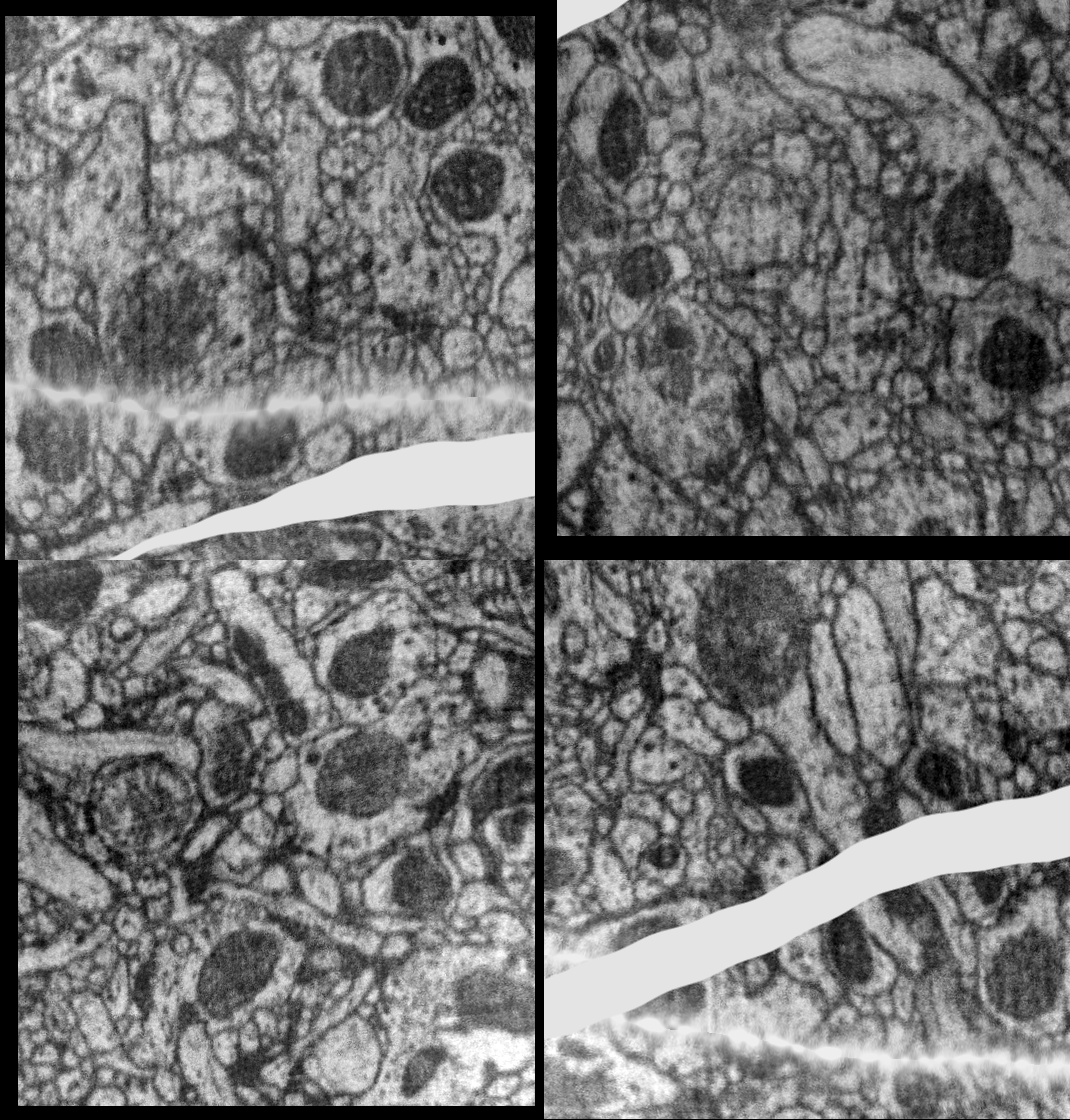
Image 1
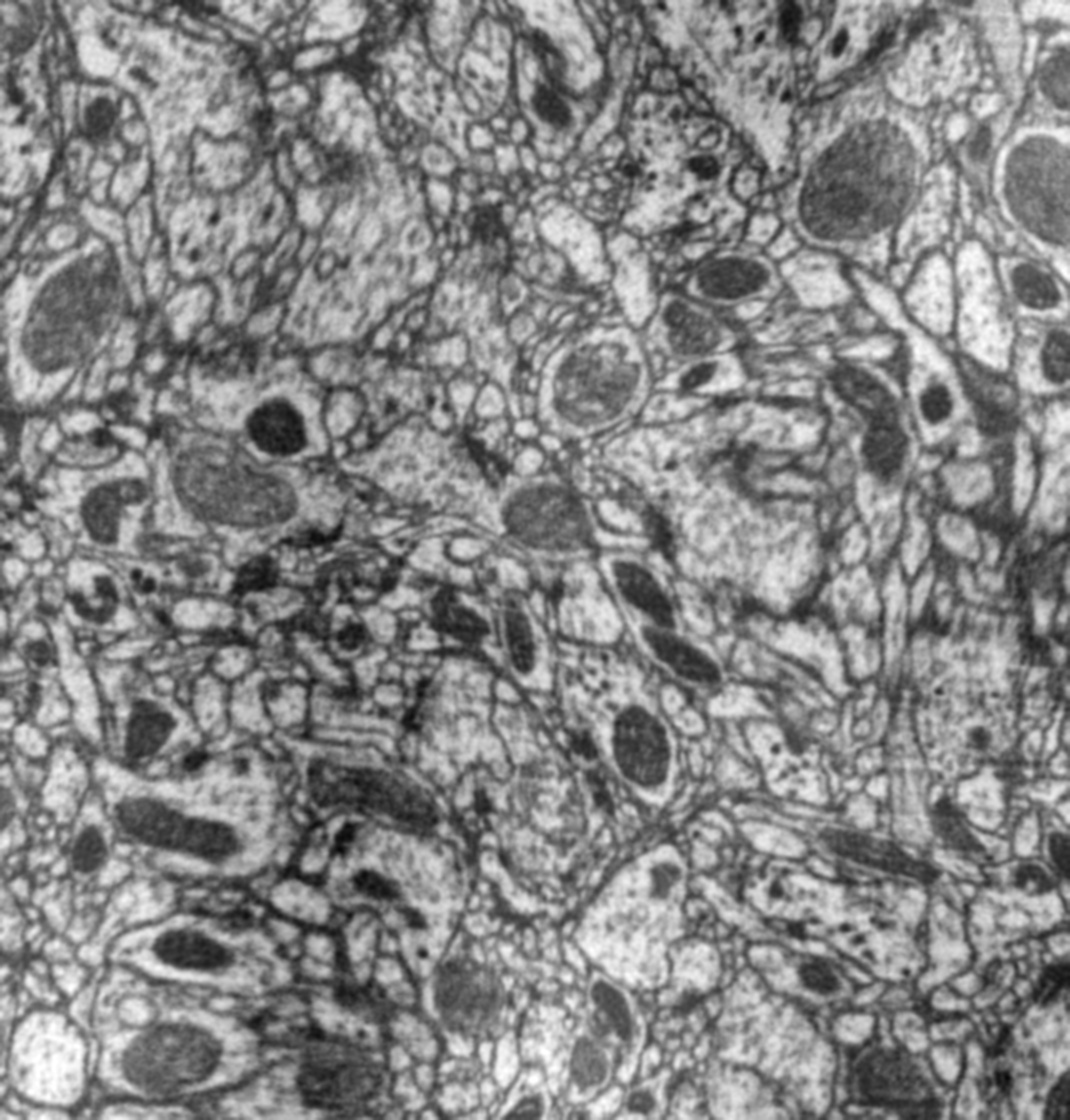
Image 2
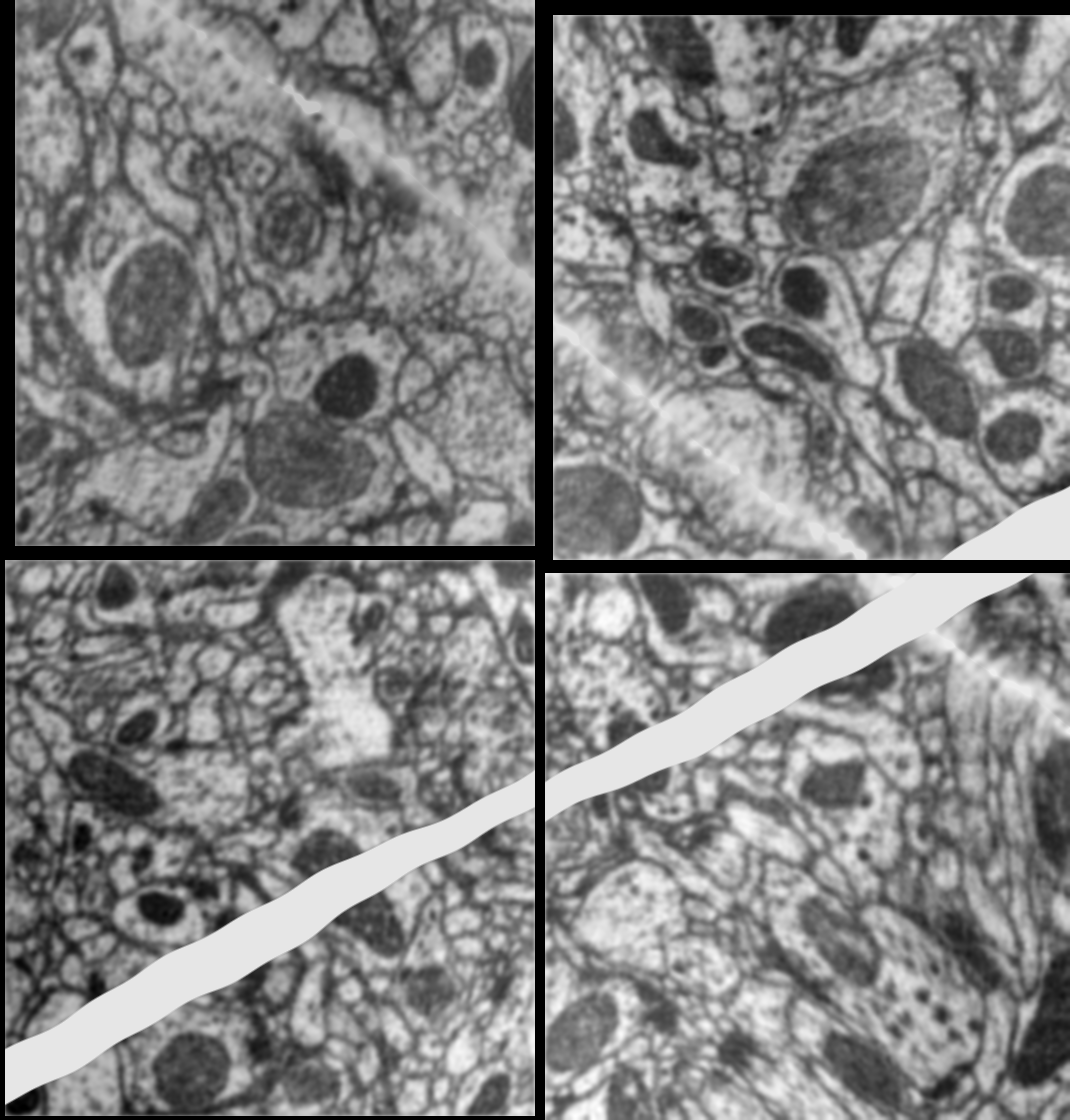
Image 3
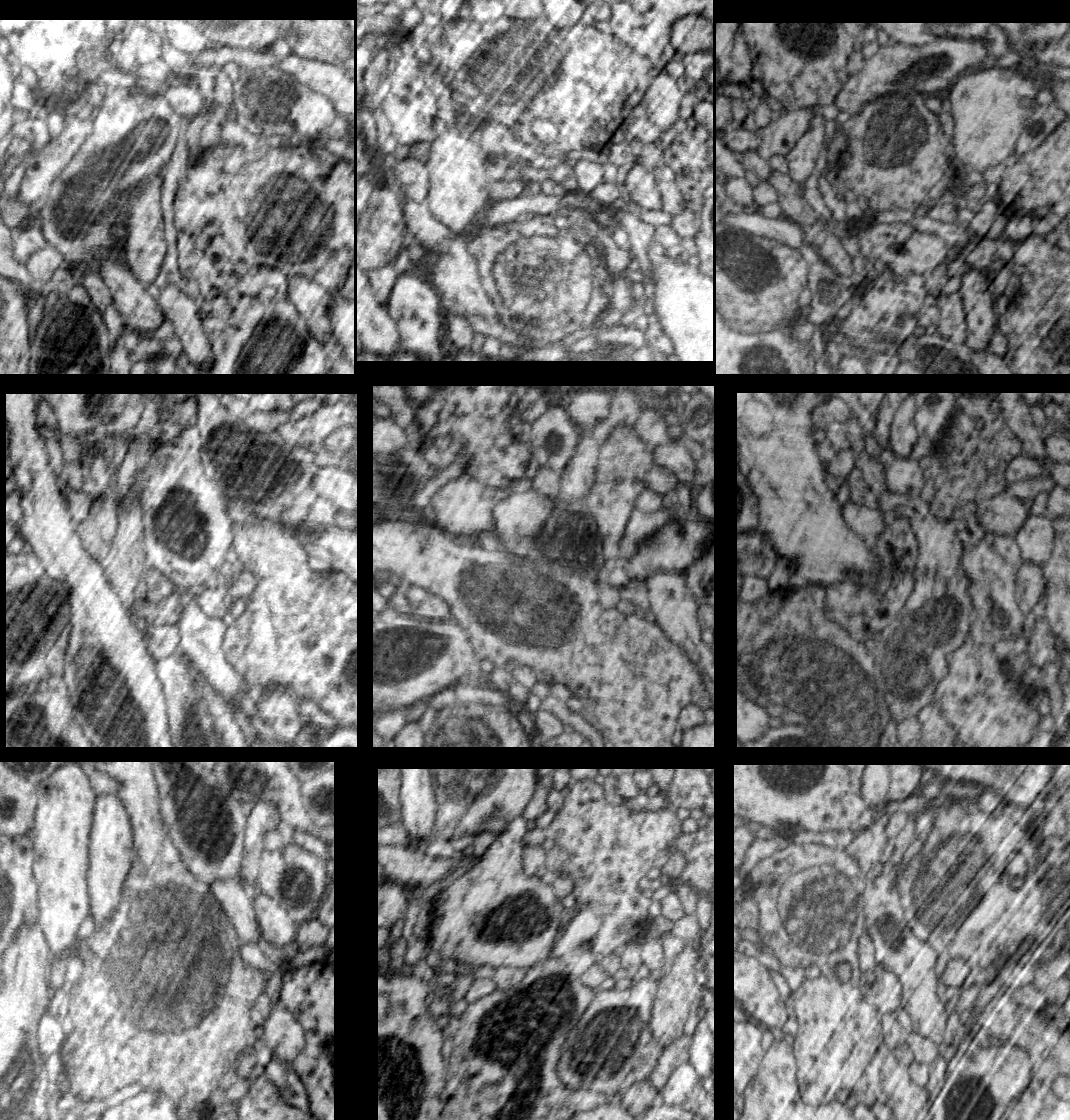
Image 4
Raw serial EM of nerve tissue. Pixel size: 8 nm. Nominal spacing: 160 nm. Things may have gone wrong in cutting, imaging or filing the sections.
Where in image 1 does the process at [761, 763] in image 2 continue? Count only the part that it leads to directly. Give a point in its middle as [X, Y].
[372, 654]

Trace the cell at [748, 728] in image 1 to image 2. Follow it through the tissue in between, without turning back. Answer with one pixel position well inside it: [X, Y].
[765, 227]

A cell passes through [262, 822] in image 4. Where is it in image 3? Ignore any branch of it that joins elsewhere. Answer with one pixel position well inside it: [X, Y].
[771, 260]

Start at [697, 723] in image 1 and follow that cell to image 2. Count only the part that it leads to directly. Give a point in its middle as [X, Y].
[678, 187]

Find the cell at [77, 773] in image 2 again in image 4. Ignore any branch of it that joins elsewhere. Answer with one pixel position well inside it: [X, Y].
[977, 302]

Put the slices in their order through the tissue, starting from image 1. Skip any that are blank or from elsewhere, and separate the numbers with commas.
1, 4, 3, 2

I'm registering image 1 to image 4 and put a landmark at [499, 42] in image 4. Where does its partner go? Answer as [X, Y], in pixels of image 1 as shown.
[236, 1007]

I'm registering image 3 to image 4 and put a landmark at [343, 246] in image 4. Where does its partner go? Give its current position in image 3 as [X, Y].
[762, 884]

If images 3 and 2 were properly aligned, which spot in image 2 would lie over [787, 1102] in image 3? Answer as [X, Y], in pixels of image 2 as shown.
[769, 1058]

